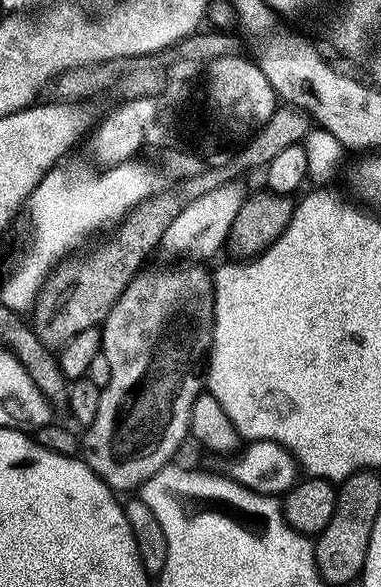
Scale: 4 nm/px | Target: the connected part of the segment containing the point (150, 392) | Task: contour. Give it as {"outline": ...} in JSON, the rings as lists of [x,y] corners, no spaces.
{"outline":[[[186,264],[190,266],[174,266],[163,274],[153,274],[150,268],[143,269],[120,292],[120,300],[112,304],[112,312],[103,320],[100,327],[102,331],[101,353],[108,358],[111,375],[107,387],[101,389],[99,412],[92,421],[90,427],[84,430],[84,437],[80,442],[80,454],[87,466],[115,492],[121,490],[137,491],[156,472],[160,472],[165,466],[171,465],[174,453],[182,446],[182,441],[190,434],[190,417],[193,414],[193,406],[197,402],[199,394],[204,390],[204,371],[208,366],[210,353],[210,341],[214,339],[214,280],[211,271],[205,270],[202,264]]]}

